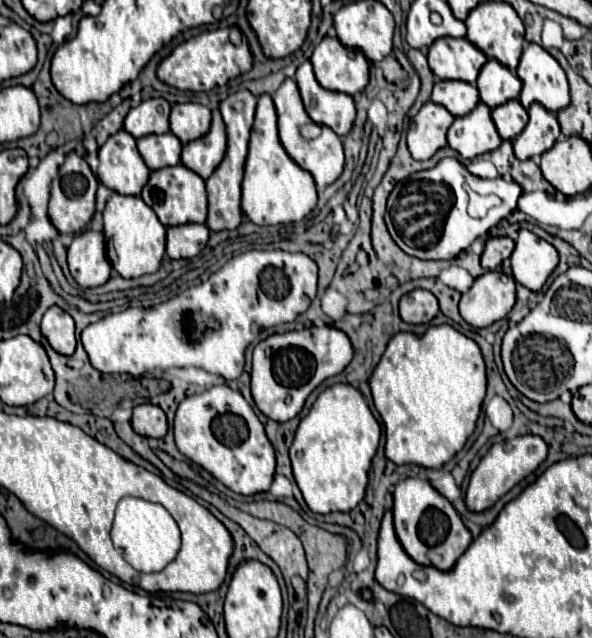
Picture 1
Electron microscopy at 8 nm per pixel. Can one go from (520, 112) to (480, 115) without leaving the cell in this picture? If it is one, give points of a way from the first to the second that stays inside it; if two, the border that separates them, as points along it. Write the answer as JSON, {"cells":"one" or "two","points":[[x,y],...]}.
{"cells":"two","points":[[491,110],[491,116],[494,120],[494,123],[496,124],[496,129],[498,130],[498,133],[500,134],[500,137],[503,140]]}

